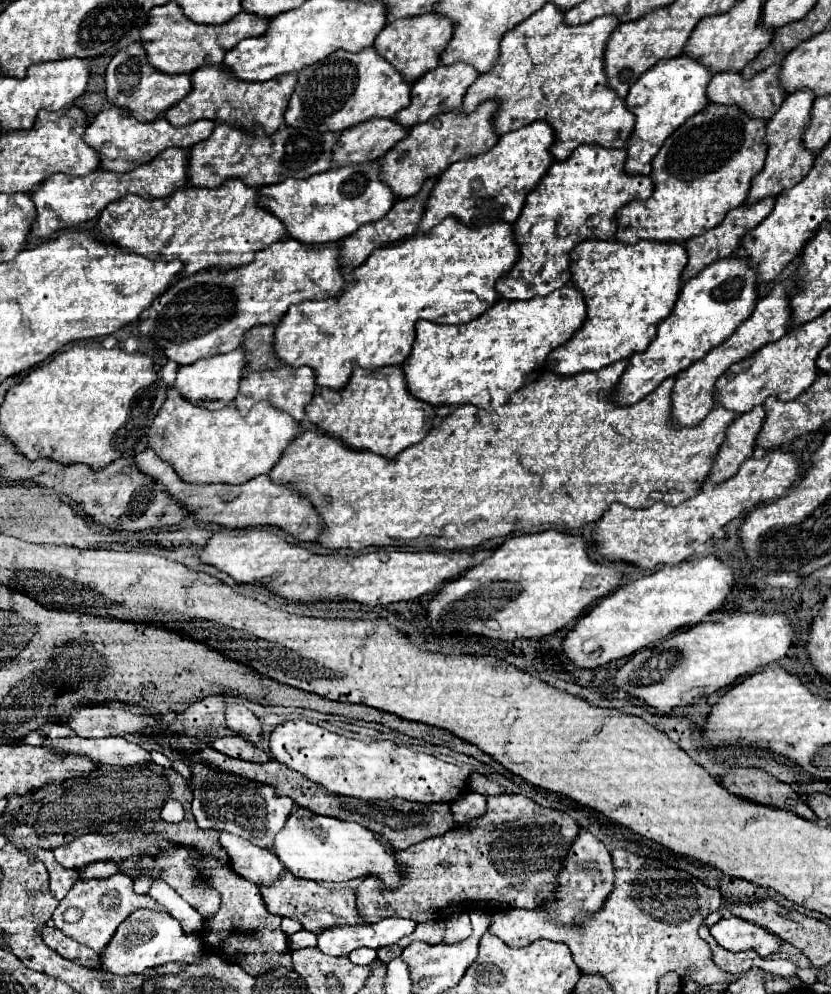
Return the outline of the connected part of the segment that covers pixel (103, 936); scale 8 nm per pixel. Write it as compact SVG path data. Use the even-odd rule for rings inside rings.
M115 874L115 876L109 876L109 878L95 878L95 880L89 880L89 882L91 882L91 888L85 890L85 880L81 880L81 878L77 880L77 884L69 890L69 894L59 902L57 910L53 912L53 922L65 936L77 940L79 944L89 946L95 952L101 952L107 946L107 942L111 940L111 936L117 930L117 926L129 915L133 914L135 910L140 908L157 911L166 910L151 896L135 894L133 892L133 880L127 874ZM81 882L83 882L83 886L81 886ZM93 886L97 886L97 888L93 888ZM69 906L75 906L75 908L79 908L83 912L83 918L77 924L67 924L63 920L63 912Z

